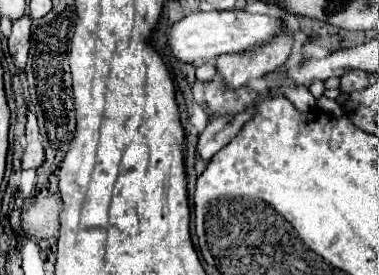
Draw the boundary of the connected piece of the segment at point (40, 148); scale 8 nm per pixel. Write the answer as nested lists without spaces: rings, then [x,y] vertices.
[[[28,111],[28,123],[26,123],[26,151],[22,157],[22,169],[38,169],[42,167],[46,159],[42,135],[38,129],[38,119],[32,111]]]

